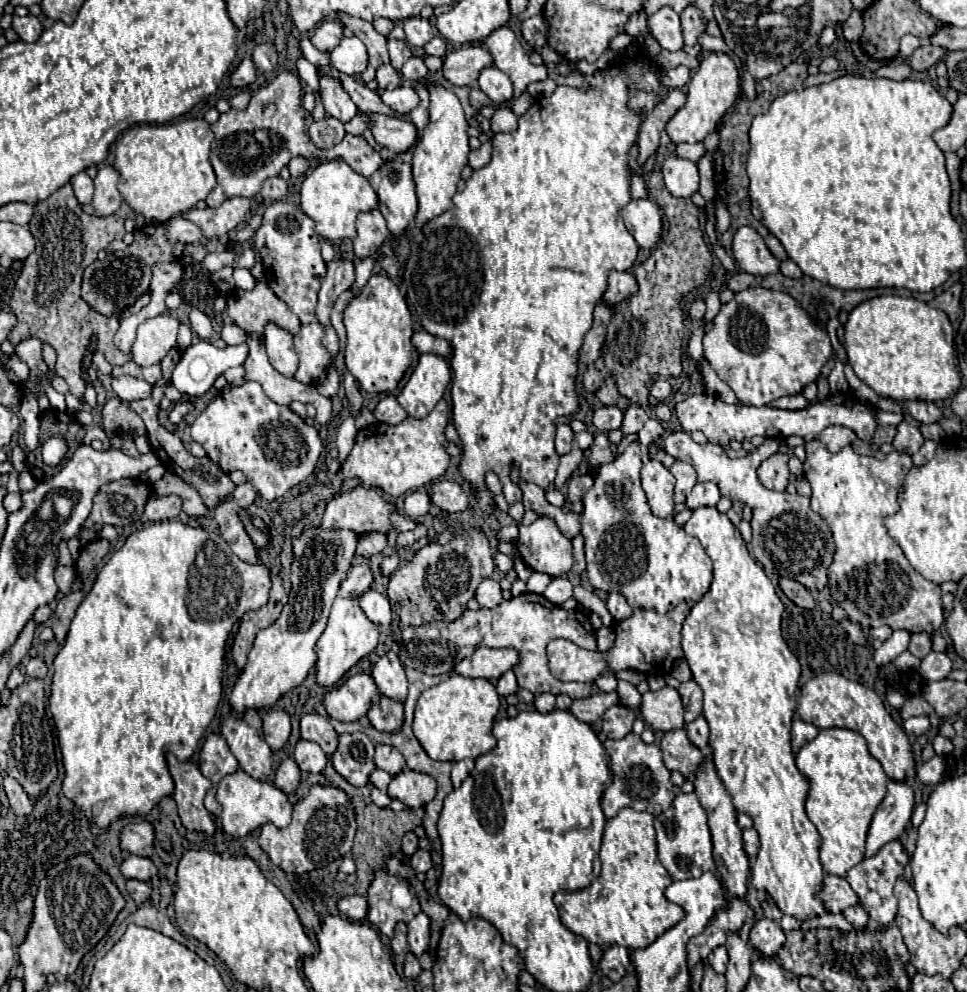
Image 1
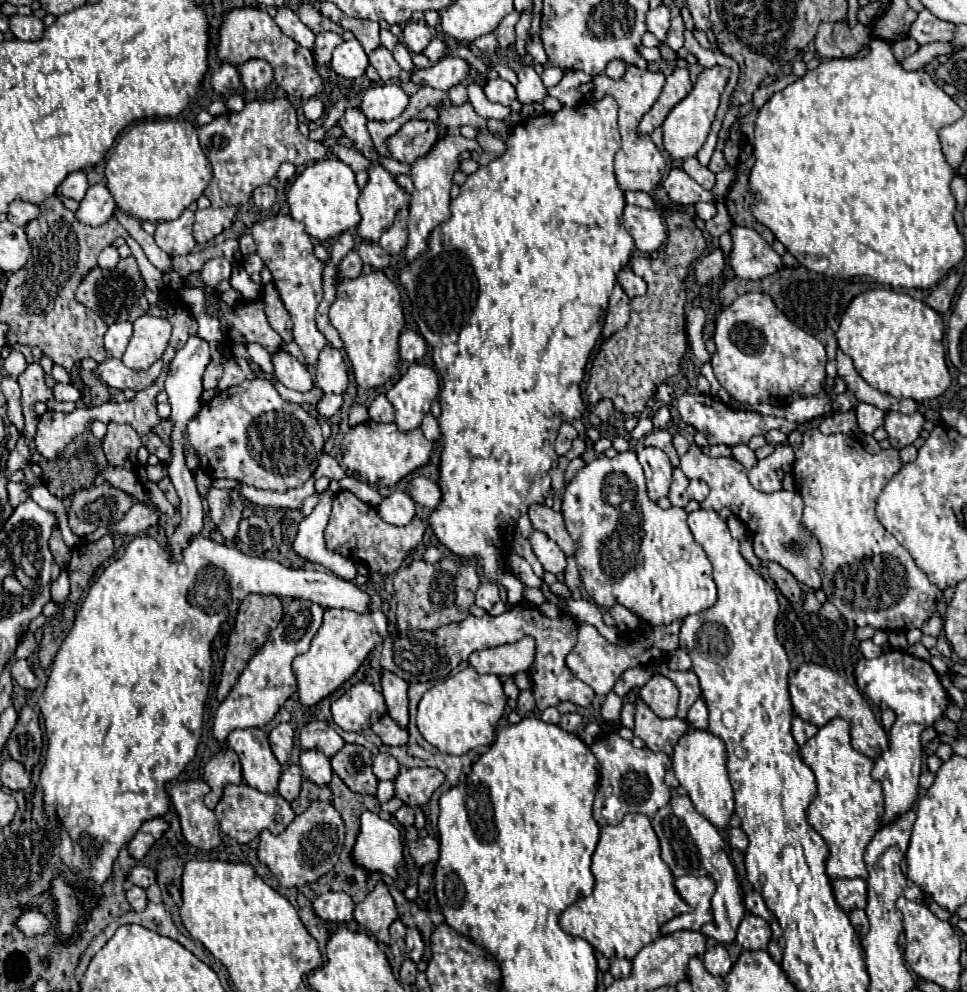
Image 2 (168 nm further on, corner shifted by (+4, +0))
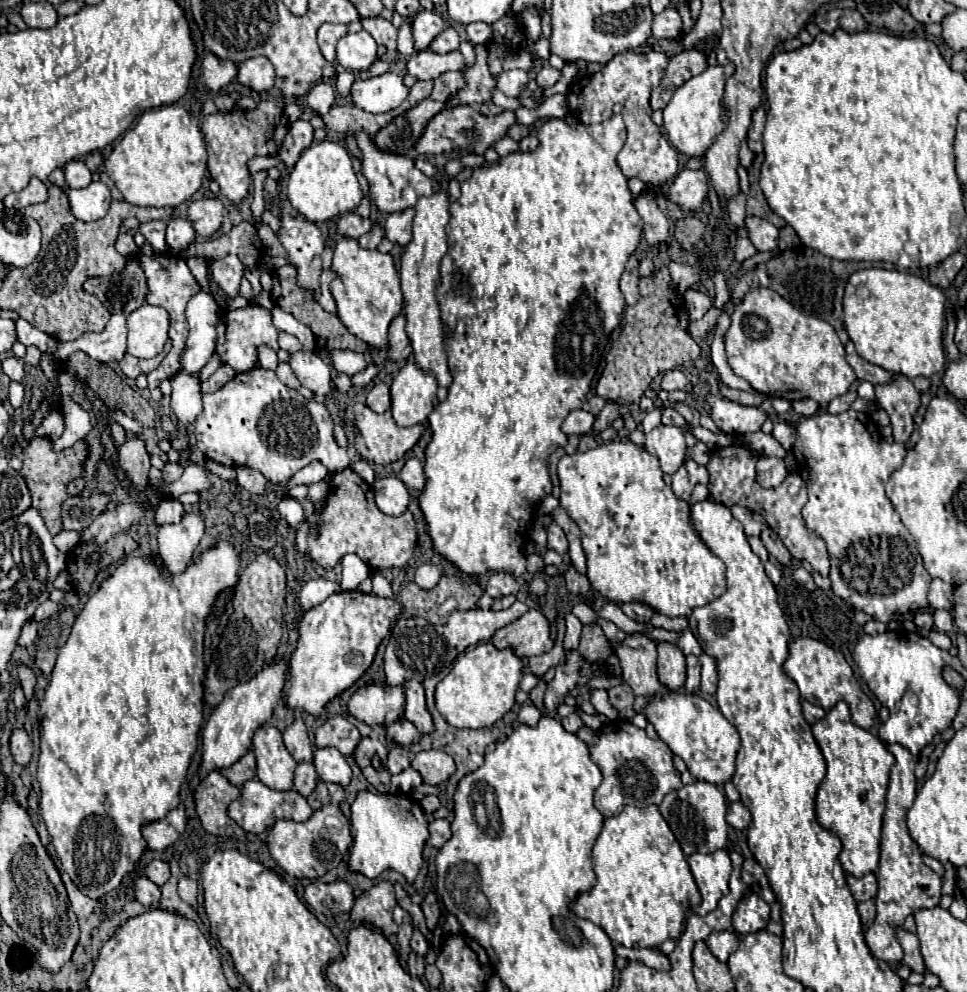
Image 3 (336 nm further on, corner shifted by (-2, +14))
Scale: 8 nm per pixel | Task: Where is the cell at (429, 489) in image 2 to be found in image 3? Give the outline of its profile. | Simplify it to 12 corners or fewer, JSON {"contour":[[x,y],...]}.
{"contour":[[409,458],[399,474],[407,488],[423,490],[425,472],[417,458]]}

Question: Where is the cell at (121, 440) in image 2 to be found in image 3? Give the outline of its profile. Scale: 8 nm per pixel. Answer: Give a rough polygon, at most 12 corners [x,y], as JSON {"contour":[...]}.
{"contour":[[127,436],[119,462],[139,490],[151,464],[145,442]]}

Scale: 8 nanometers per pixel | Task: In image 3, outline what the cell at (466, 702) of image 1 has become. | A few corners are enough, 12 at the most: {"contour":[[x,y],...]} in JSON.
{"contour":[[481,642],[435,688],[453,728],[489,728],[515,704],[523,662]]}

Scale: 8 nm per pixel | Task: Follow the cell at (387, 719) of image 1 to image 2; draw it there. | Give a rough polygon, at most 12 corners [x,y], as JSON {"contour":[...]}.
{"contour":[[383,716],[371,730],[387,746],[405,746],[409,734],[391,716]]}

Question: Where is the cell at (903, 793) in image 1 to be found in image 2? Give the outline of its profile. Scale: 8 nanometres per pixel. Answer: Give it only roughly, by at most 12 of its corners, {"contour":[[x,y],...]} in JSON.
{"contour":[[903,650],[855,666],[859,690],[895,712],[873,758],[883,826],[913,806],[921,732],[951,698],[929,662]]}

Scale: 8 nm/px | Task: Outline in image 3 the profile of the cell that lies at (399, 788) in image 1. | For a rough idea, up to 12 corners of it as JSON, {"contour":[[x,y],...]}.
{"contour":[[441,750],[419,752],[411,768],[423,784],[439,786],[455,772]]}

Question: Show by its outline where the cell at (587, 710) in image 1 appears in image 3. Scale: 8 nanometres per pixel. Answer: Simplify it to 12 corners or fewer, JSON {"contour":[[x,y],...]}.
{"contour":[[577,712],[563,718],[565,730],[577,732],[583,726],[583,718]]}

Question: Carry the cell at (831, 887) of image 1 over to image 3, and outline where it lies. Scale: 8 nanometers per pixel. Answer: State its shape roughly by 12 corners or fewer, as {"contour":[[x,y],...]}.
{"contour":[[875,874],[863,878],[847,876],[847,884],[857,902],[877,896]]}

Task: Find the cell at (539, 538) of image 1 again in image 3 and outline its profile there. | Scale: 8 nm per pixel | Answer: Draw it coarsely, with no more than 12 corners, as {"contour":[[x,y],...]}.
{"contour":[[547,526],[547,548],[557,554],[569,550],[561,526]]}

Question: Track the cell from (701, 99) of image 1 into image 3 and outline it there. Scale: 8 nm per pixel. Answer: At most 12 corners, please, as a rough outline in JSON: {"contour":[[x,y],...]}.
{"contour":[[733,64],[709,66],[663,110],[673,148],[703,156],[725,128]]}

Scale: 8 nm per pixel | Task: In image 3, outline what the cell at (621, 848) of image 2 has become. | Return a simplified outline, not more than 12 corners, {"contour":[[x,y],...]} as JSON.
{"contour":[[657,806],[593,846],[573,912],[627,948],[677,938],[701,902]]}

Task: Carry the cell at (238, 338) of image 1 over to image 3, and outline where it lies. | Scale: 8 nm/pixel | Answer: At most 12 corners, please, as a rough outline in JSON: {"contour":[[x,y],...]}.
{"contour":[[259,346],[259,366],[277,368],[277,354],[269,346]]}

